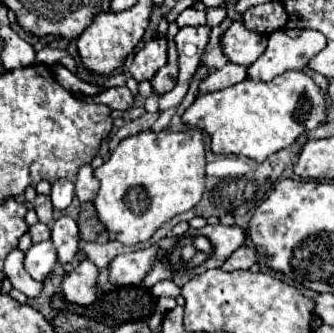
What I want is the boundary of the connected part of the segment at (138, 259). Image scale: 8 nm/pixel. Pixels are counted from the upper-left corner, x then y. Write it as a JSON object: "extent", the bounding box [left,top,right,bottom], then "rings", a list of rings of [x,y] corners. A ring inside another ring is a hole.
{"extent":[109,247,157,285],"rings":[[[155,247],[139,249],[133,253],[117,255],[109,263],[109,281],[113,285],[141,285],[143,277],[153,267],[153,257],[157,255]]]}

